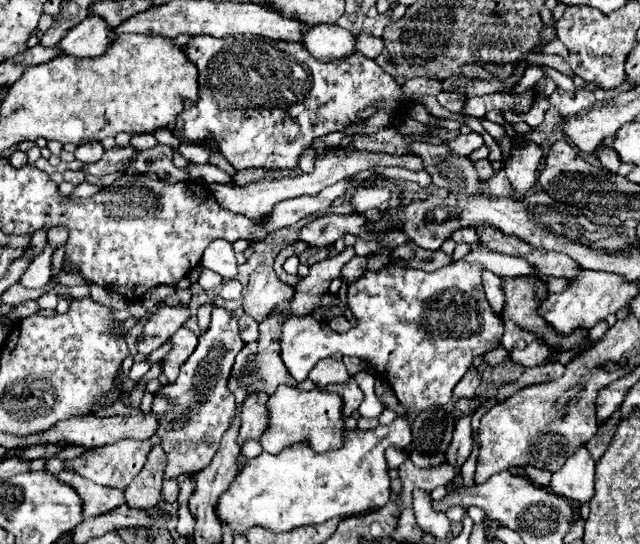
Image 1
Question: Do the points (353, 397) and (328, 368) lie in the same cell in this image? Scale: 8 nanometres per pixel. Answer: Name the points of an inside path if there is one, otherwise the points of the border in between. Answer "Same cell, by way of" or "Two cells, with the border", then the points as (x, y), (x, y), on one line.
Two cells, with the border (324, 389), (326, 386), (329, 386), (330, 384), (339, 384), (345, 382), (351, 376)

